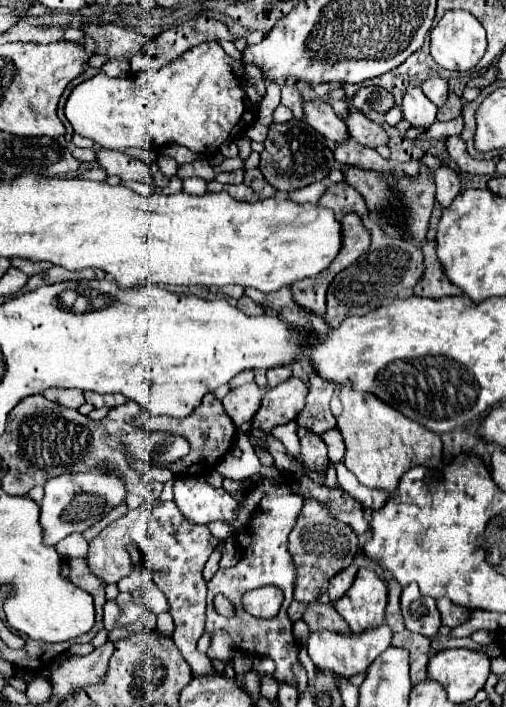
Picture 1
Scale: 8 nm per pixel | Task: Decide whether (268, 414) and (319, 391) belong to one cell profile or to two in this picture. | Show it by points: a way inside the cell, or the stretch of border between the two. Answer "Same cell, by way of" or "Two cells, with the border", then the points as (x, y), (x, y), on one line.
Two cells, with the border (295, 421), (295, 419), (298, 417), (298, 414), (303, 410), (303, 407), (306, 405), (306, 398), (309, 392), (309, 388)

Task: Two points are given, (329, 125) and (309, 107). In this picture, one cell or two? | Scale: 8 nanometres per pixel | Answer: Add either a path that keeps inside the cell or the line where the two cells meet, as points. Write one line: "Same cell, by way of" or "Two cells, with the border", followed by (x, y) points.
Same cell, by way of (326, 128)

